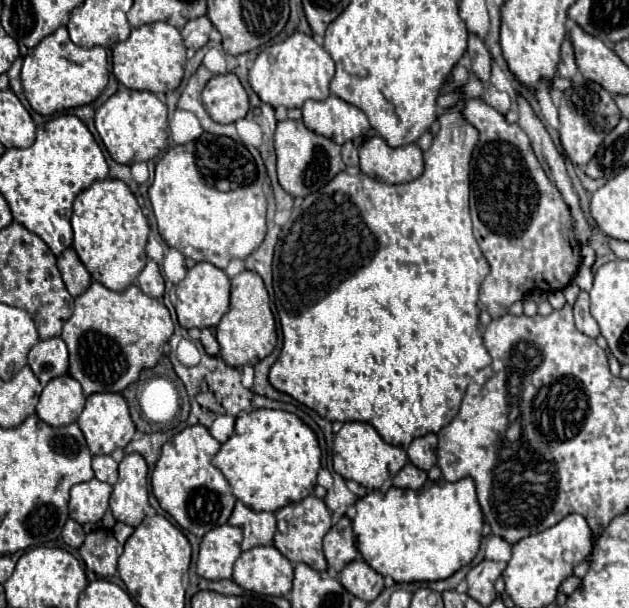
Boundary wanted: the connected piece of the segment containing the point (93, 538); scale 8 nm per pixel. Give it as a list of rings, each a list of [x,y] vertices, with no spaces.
[[[99,528],[87,534],[85,542],[79,548],[79,554],[89,570],[101,578],[109,578],[117,572],[117,558],[121,556],[123,546],[115,540],[113,532]]]

